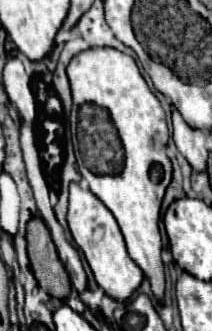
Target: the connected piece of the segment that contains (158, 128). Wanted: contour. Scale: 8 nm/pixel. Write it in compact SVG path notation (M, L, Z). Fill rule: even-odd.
M94 47L94 49L88 49L88 51L80 51L80 55L74 55L72 61L68 63L66 73L68 73L68 79L70 79L73 104L81 106L84 103L94 103L98 107L108 109L114 125L118 127L118 135L120 135L120 141L122 141L122 147L124 147L124 167L122 167L122 171L118 175L102 175L100 177L100 175L92 173L84 165L78 148L76 130L78 120L69 120L70 127L75 128L71 129L72 142L82 177L88 181L90 191L116 217L116 221L118 221L118 225L122 229L122 235L126 239L126 247L128 247L130 257L140 265L144 275L150 279L154 295L158 299L162 299L162 295L164 295L164 265L162 265L162 257L160 257L162 255L162 235L160 235L160 229L158 229L158 221L160 221L162 197L164 197L164 191L166 191L166 187L170 183L170 177L172 177L172 165L170 165L170 159L166 157L166 143L168 143L166 113L164 113L160 101L156 99L156 95L150 91L150 87L144 81L142 73L138 71L136 61L130 55L126 55L126 53L122 53L122 51L114 49L114 47Z

